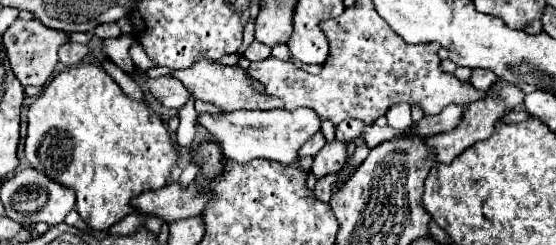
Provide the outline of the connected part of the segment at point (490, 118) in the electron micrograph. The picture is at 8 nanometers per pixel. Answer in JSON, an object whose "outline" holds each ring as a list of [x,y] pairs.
{"outline":[[[502,82],[502,86],[496,86],[494,90],[490,90],[490,96],[484,98],[482,102],[474,102],[470,106],[466,106],[464,116],[460,120],[460,124],[450,130],[450,132],[442,132],[442,134],[434,134],[430,138],[426,138],[426,146],[436,150],[436,162],[442,164],[450,164],[460,152],[464,152],[468,146],[476,144],[478,140],[486,140],[492,134],[492,126],[510,110],[514,110],[520,102],[522,102],[524,94],[522,90],[516,90],[516,86],[510,86],[506,82]]]}

